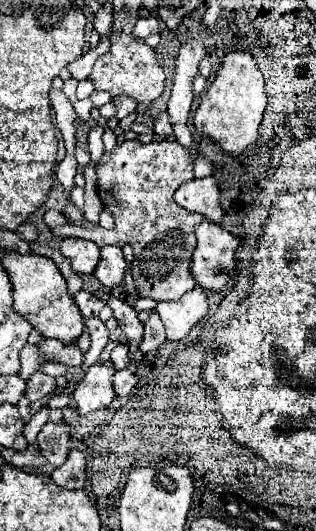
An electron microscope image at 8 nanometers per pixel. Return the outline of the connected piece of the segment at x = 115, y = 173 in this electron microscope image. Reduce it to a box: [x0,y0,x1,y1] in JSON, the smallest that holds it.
[76,141,204,301]

